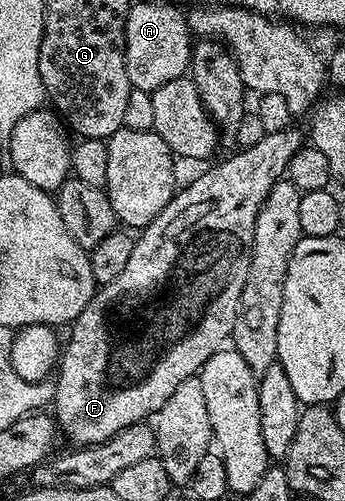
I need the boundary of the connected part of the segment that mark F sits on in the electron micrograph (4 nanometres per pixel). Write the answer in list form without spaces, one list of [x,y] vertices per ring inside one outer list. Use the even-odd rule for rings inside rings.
[[[291,125],[279,133],[265,135],[255,145],[235,150],[236,152],[230,159],[215,164],[210,171],[205,171],[198,179],[191,180],[185,188],[182,186],[174,194],[171,202],[165,206],[163,213],[159,213],[159,217],[155,217],[155,221],[151,221],[145,227],[140,228],[131,249],[131,257],[127,260],[127,266],[120,271],[119,277],[115,277],[115,281],[96,288],[90,303],[79,313],[77,319],[68,328],[68,331],[70,330],[69,344],[66,347],[64,344],[59,355],[59,370],[55,375],[51,411],[55,416],[60,434],[62,436],[69,435],[70,441],[73,442],[70,444],[77,447],[92,447],[94,443],[106,443],[115,433],[127,429],[127,425],[135,425],[153,417],[183,381],[196,376],[200,372],[201,366],[216,351],[222,350],[226,346],[227,340],[233,333],[235,317],[241,304],[243,285],[247,281],[247,273],[251,265],[251,249],[255,237],[255,217],[259,217],[259,209],[263,205],[263,201],[267,201],[267,193],[271,193],[271,189],[286,178],[288,163],[302,146],[303,140],[301,140],[300,129],[297,128],[297,125]]]

